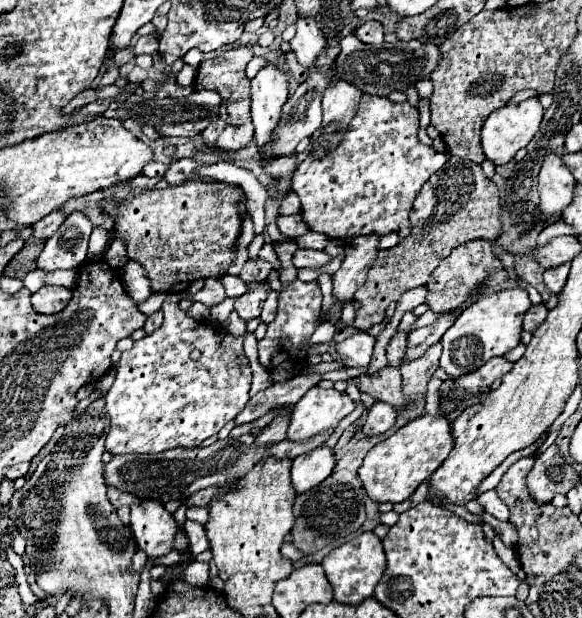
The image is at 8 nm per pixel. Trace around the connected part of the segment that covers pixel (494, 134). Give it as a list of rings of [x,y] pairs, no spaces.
[[[527,99],[515,107],[501,107],[501,109],[493,111],[481,127],[481,147],[483,147],[485,157],[495,165],[509,163],[515,157],[515,153],[519,149],[527,147],[527,143],[539,131],[541,119],[543,119],[543,107],[539,103],[539,99]]]

